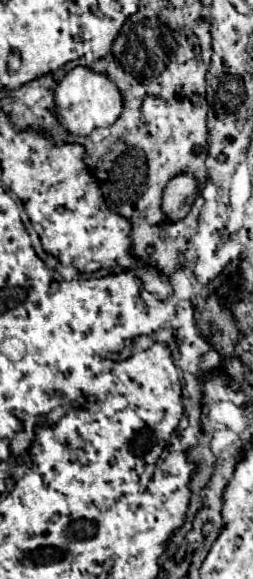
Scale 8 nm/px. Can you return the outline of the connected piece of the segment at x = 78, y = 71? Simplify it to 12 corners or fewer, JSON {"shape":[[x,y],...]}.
{"shape":[[76,66],[58,82],[60,126],[112,126],[122,98],[110,78]]}

